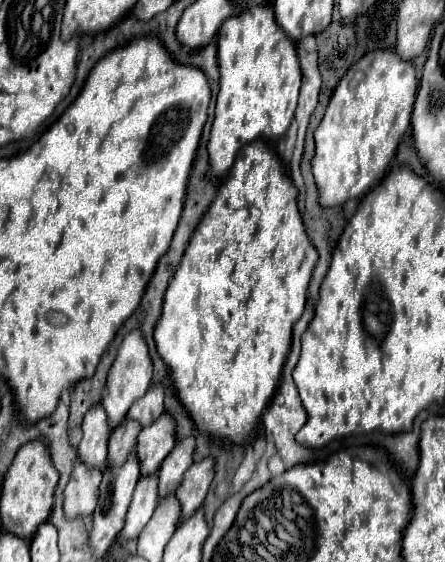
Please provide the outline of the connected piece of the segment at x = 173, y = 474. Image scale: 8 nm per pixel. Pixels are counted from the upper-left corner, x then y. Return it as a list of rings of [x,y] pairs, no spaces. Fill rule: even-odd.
[[[183,438],[181,442],[177,442],[175,450],[165,458],[165,462],[159,468],[159,496],[167,496],[169,492],[175,492],[181,482],[183,482],[183,474],[191,468],[191,464],[195,462],[195,438]]]

